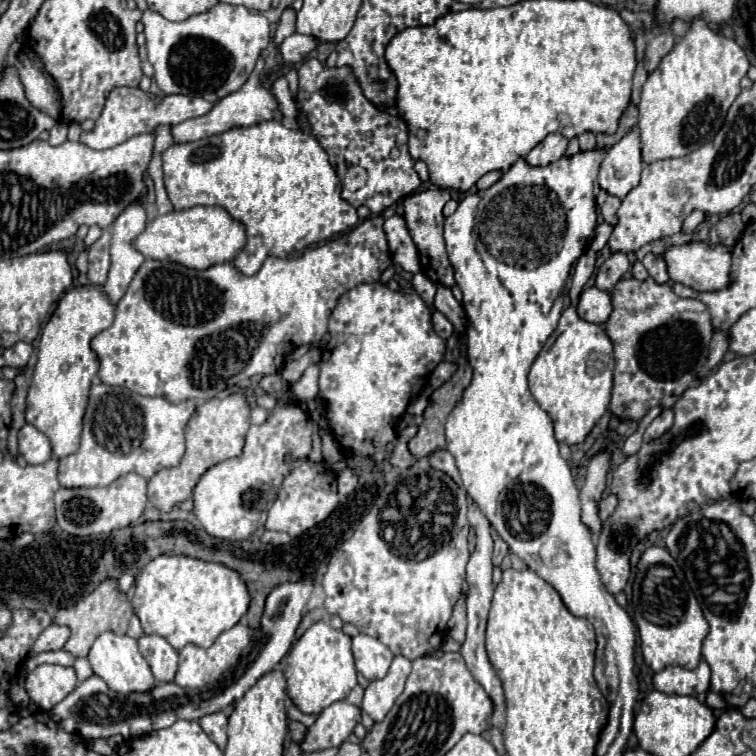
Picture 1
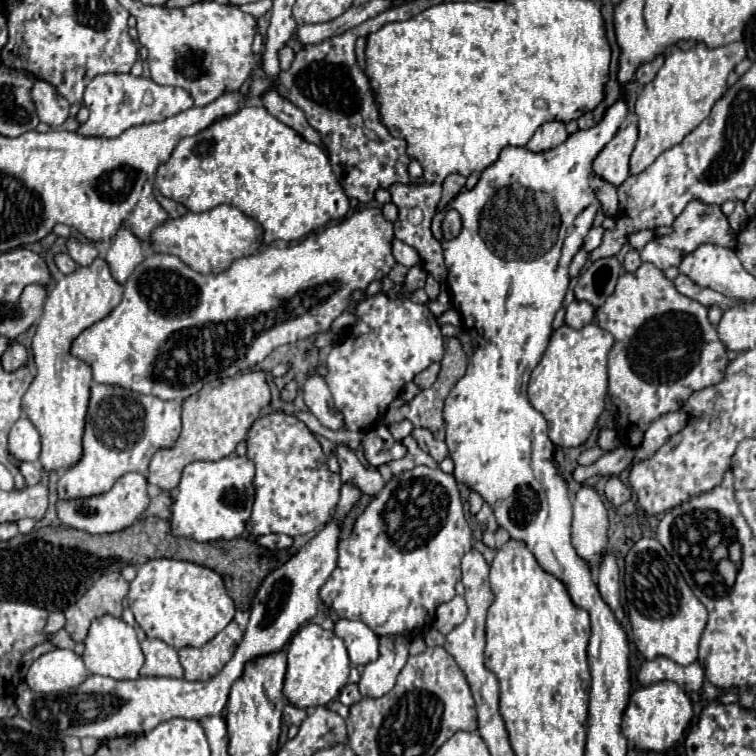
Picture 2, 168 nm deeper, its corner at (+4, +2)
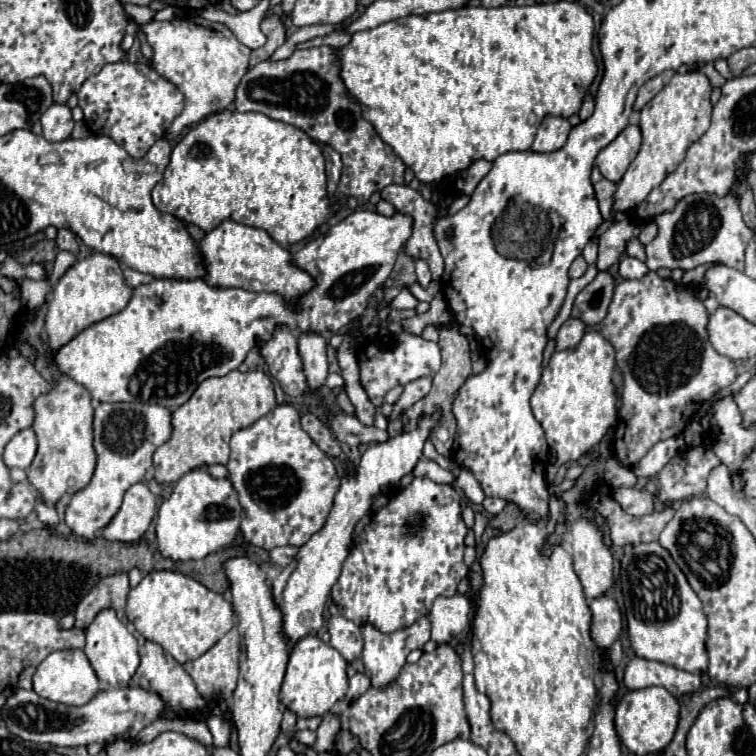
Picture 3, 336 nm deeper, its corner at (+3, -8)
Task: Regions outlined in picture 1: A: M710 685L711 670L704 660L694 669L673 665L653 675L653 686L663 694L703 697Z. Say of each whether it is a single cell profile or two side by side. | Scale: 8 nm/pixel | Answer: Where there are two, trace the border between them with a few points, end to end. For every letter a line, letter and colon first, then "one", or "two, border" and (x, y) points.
A: one

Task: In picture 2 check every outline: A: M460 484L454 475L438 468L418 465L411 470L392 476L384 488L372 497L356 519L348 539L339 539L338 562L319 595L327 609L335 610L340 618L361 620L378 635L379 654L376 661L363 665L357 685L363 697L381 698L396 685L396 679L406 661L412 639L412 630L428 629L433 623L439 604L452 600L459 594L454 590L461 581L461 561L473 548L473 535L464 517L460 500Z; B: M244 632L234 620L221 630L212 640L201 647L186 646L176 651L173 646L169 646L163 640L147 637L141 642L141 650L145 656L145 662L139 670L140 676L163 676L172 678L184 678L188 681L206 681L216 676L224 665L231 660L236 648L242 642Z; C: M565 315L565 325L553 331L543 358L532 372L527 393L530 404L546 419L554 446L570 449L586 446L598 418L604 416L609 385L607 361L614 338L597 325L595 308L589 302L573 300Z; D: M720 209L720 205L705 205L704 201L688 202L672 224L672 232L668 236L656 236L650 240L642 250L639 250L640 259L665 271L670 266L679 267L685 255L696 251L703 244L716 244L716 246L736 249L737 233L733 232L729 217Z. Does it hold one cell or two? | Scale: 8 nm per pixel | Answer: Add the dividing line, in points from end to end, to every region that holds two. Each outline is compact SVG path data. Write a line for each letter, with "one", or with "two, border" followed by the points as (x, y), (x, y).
A: two, border (378, 636), (382, 634), (411, 636)
B: two, border (178, 651), (178, 661), (183, 667), (183, 677)
C: two, border (594, 321), (579, 329), (573, 329), (568, 325), (564, 325)
D: one

